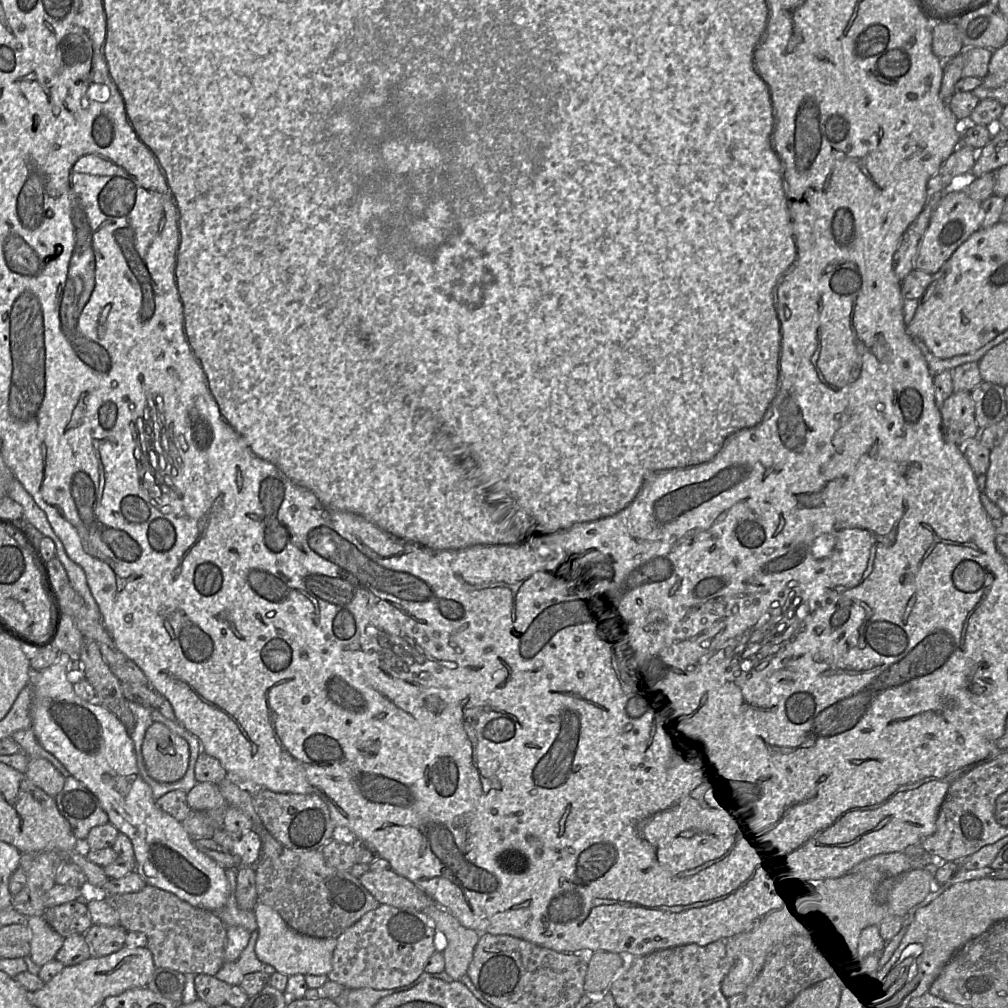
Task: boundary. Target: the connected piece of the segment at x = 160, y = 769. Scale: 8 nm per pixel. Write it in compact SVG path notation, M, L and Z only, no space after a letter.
M158 722L145 732L142 755L149 776L161 783L179 781L189 766L187 741Z

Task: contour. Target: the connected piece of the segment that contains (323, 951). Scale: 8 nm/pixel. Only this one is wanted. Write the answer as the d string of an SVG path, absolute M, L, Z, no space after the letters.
M263 903L255 906L254 914L258 931L255 953L260 961L287 976L328 975L332 969L332 957L337 942L335 938L316 938L298 933L290 928L275 910Z

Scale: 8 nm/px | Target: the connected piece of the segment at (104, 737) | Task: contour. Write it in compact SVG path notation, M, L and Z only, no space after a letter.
M59 653L56 661L41 671L31 670L32 729L42 747L52 753L98 799L109 822L132 842L136 872L147 885L168 891L190 905L211 912L220 911L227 902L230 885L226 869L199 851L183 824L157 807L150 786L141 777L130 733L108 709L96 702L87 702L75 694L73 684L67 679L66 666L70 656Z

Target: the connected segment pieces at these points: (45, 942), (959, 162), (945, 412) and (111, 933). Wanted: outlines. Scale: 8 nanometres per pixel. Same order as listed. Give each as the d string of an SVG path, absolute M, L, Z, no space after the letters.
M32 916L26 925L30 932L29 956L38 966L53 960L63 945L64 937L54 931L43 916Z
M960 144L928 182L928 195L942 191L947 193L946 189L955 177L972 171L977 154L973 148Z
M954 391L940 409L945 438L963 447L978 438L981 431L975 420L971 392Z
M92 924L85 932L90 947L90 955L101 957L119 951L125 946L127 931L121 926L103 926Z

